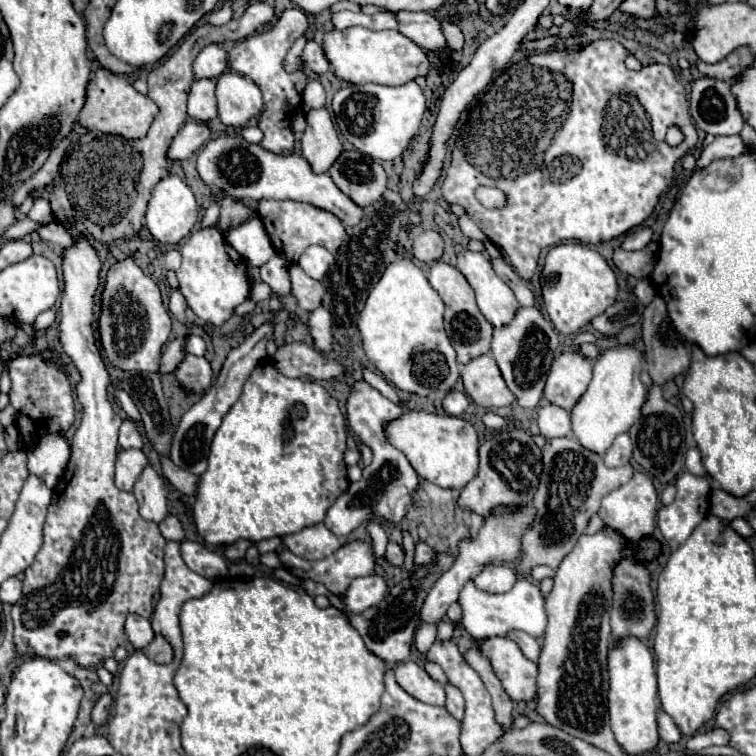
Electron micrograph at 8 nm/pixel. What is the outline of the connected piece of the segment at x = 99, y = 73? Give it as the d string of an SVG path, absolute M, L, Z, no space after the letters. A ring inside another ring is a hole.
M96 70L94 78L88 84L88 94L86 94L86 104L80 112L78 122L86 128L94 128L102 134L112 134L112 136L122 136L126 140L138 140L144 138L148 132L148 126L152 124L154 116L158 114L156 104L148 98L142 96L128 84L122 76L110 72L110 70ZM124 94L124 96L122 96Z

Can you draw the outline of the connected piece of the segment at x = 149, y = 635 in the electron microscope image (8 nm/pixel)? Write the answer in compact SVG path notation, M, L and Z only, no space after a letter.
M130 614L130 616L126 618L126 636L128 636L130 644L132 644L136 650L146 648L146 646L152 642L152 638L154 638L150 620L140 618L140 616L136 616L136 614Z

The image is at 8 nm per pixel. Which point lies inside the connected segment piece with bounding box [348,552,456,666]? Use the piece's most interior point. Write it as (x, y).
(388, 628)

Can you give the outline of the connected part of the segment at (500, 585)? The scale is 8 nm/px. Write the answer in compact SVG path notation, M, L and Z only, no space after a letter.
M488 564L480 570L480 574L474 578L476 586L486 592L508 592L516 584L516 574L512 568L504 564Z

